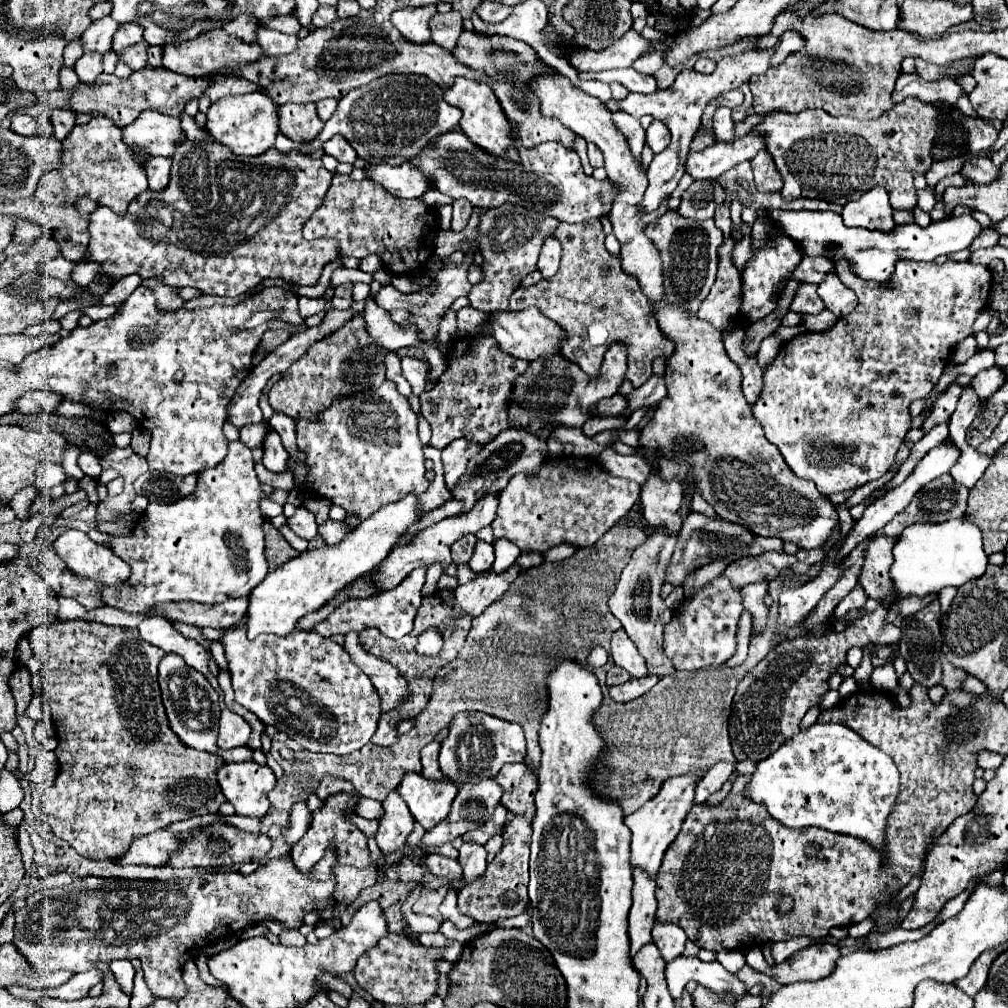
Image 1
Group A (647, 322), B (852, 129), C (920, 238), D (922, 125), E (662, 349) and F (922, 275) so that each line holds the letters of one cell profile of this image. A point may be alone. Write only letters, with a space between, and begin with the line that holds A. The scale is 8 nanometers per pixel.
A E
B D
C
F

